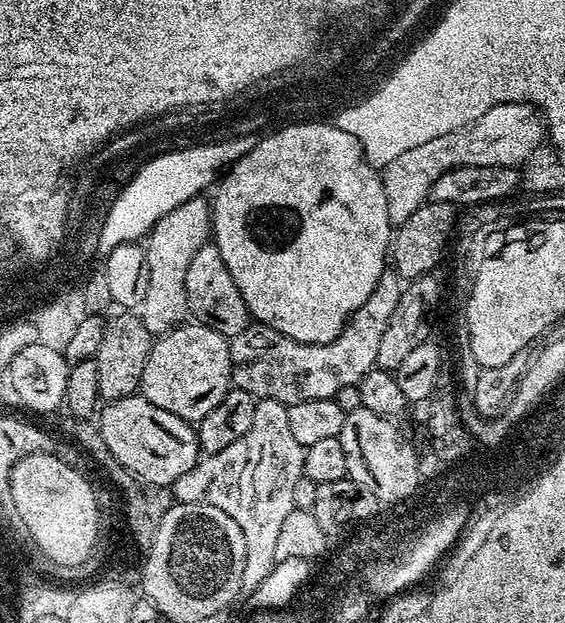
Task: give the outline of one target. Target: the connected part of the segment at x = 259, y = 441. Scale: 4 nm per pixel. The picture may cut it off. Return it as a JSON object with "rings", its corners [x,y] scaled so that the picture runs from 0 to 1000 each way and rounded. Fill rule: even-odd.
{"rings":[[[458,640],[442,692],[428,705],[414,705],[407,717],[393,717],[393,724],[349,740],[342,753],[301,780],[312,804],[361,804],[400,820],[428,846],[435,865],[432,936],[441,947],[453,945],[487,907],[485,878],[499,839],[527,811],[524,777],[538,766],[538,722],[540,716],[527,713],[513,693],[510,652],[485,640]]]}

